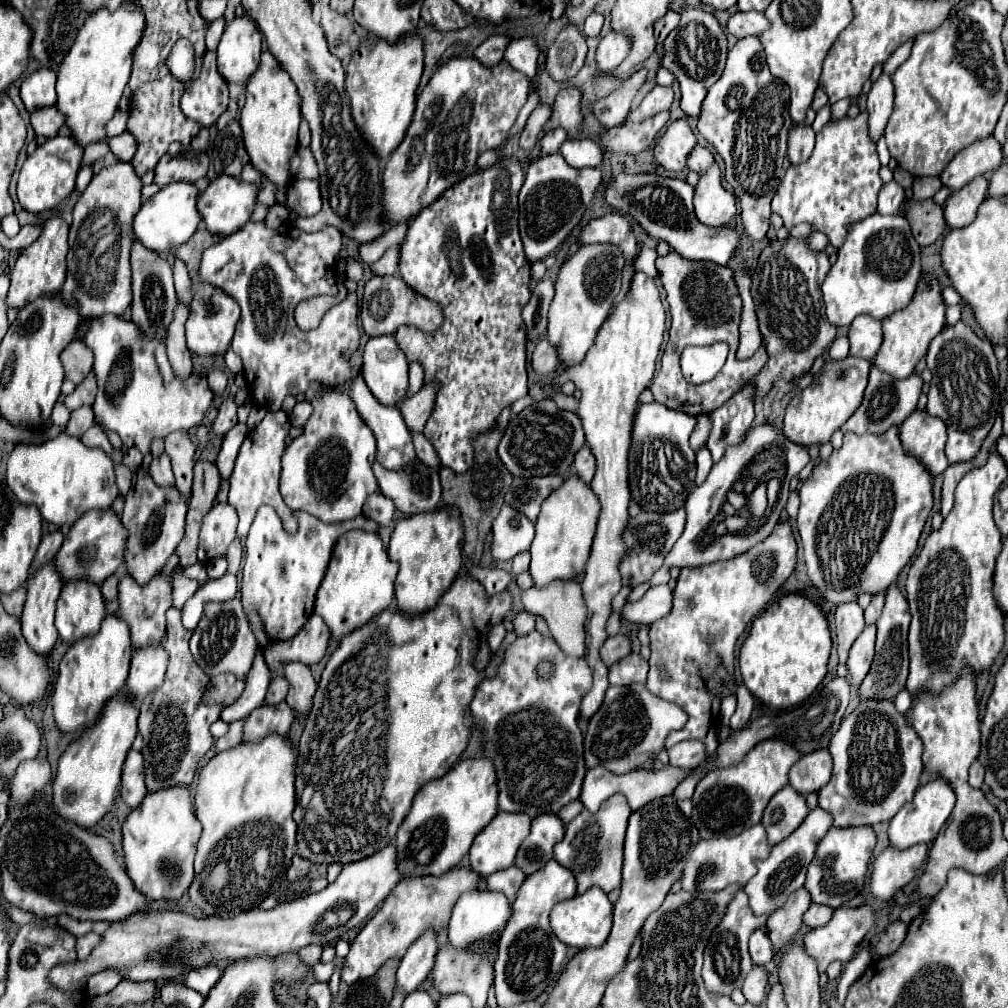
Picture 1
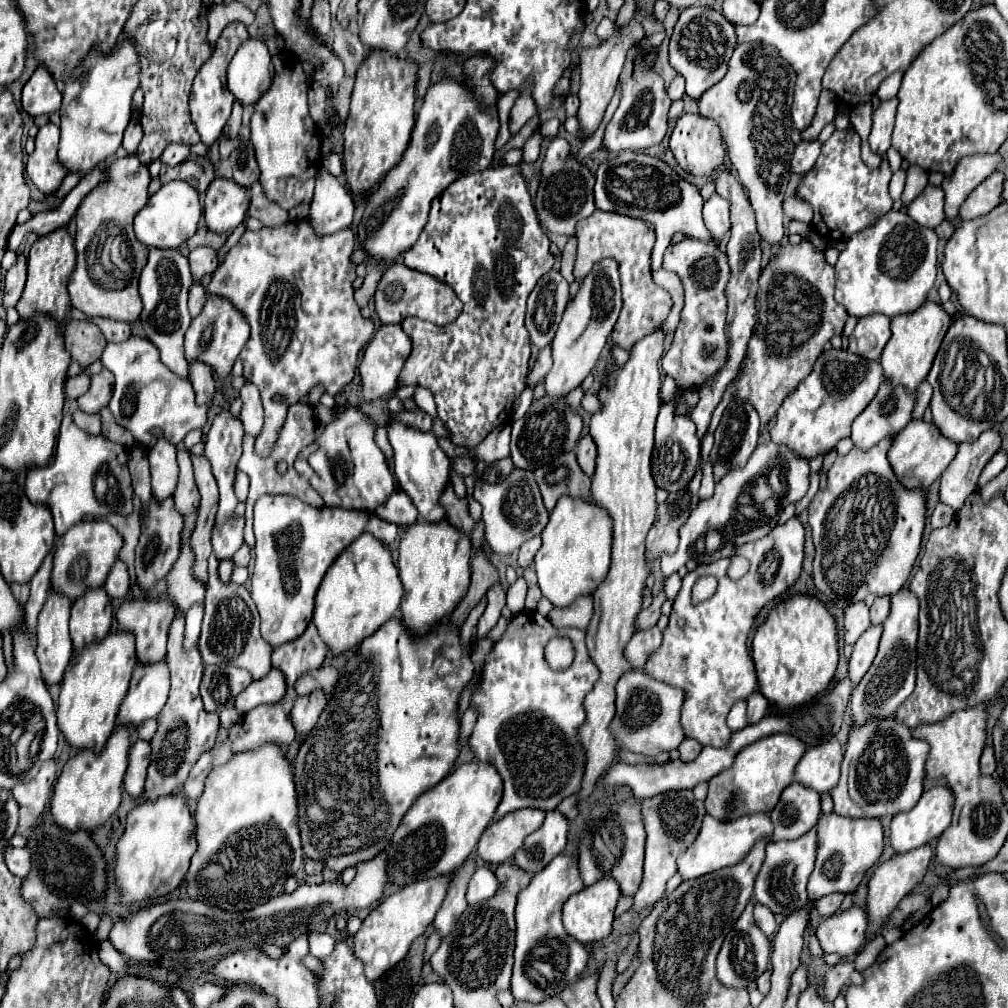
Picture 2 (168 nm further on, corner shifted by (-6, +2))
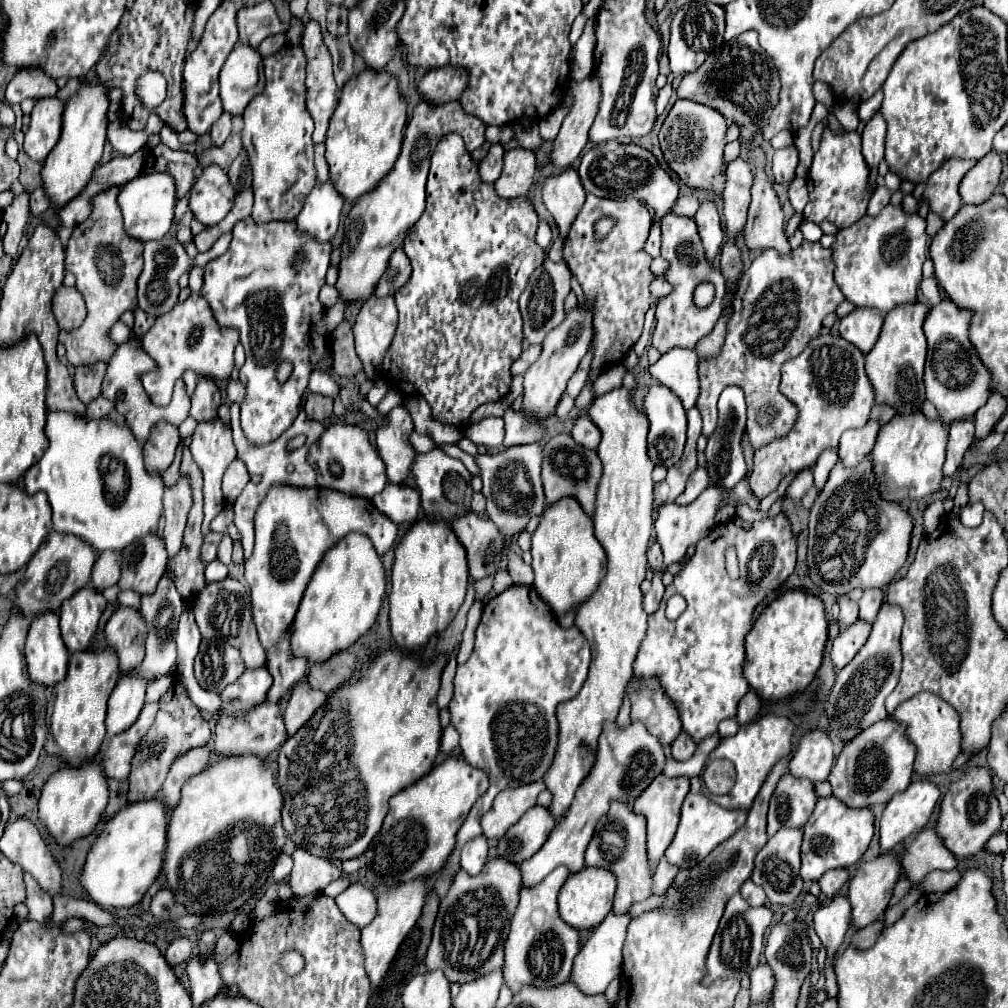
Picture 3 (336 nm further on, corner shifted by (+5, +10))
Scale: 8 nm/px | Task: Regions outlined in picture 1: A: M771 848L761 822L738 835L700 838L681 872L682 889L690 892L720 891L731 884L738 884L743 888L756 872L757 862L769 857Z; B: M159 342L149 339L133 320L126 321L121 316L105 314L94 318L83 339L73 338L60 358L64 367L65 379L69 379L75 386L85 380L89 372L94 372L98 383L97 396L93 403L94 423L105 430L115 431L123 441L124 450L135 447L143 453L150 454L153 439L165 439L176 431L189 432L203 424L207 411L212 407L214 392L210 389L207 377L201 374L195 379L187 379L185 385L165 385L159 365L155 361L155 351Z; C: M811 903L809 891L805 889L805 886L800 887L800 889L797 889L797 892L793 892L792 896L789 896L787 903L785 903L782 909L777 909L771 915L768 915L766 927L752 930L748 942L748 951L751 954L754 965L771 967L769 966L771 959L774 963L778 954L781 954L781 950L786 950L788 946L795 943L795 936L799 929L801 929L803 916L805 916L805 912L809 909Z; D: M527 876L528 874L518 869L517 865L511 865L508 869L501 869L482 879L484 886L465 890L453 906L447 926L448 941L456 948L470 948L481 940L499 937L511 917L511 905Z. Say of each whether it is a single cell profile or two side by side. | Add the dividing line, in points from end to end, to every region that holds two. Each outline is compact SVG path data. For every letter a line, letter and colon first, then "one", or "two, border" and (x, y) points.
A: one
B: two, border (84, 338), (84, 342), (93, 353), (92, 371)
C: two, border (765, 927), (765, 932), (770, 940), (775, 958)
D: two, border (484, 886), (499, 890), (506, 897), (510, 905)

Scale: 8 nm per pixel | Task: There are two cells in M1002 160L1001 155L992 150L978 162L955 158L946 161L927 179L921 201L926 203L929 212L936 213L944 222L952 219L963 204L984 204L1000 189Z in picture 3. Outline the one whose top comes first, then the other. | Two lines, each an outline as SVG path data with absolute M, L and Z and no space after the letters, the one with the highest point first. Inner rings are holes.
M992 150L964 175L959 186L963 204L984 204L995 195L1000 189L1002 160L1001 155Z
M953 158L932 172L921 197L929 212L936 213L944 222L958 213L963 205L959 193L960 182L976 163L974 160Z

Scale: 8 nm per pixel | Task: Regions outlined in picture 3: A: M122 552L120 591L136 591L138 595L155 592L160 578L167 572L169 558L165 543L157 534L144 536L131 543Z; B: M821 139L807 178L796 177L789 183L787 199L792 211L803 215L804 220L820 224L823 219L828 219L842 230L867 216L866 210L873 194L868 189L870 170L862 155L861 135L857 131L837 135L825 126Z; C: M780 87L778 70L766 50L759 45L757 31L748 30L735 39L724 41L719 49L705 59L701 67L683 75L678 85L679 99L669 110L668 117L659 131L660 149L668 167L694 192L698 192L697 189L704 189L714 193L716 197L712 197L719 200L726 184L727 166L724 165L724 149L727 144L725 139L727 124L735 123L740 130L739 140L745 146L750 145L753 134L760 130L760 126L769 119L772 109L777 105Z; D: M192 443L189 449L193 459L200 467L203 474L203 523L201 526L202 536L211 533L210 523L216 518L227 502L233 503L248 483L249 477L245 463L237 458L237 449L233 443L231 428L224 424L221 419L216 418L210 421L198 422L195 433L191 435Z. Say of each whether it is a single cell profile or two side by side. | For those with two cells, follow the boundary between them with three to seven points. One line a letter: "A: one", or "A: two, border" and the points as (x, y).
A: one
B: two, border (807, 178), (808, 199), (803, 208), (803, 214)
C: two, border (679, 99), (694, 100), (712, 106), (726, 119), (727, 123)
D: two, border (237, 458), (224, 471), (222, 476), (220, 487), (226, 502)

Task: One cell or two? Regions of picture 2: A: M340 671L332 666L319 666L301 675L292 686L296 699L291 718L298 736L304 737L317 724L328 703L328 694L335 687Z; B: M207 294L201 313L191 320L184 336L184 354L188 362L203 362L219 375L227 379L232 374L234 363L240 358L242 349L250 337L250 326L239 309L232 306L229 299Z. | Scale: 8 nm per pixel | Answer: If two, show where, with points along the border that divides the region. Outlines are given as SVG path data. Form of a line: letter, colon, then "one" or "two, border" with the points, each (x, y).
A: two, border (327, 694), (322, 689), (316, 689), (306, 695), (296, 696)
B: one

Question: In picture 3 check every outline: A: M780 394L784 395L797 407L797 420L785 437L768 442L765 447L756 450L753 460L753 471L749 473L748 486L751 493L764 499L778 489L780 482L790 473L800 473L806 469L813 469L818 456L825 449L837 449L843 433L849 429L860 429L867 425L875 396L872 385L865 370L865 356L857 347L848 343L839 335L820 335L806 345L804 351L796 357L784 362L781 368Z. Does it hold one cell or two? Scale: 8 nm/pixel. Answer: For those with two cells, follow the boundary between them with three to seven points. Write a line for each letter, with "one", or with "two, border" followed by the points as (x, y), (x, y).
A: one

